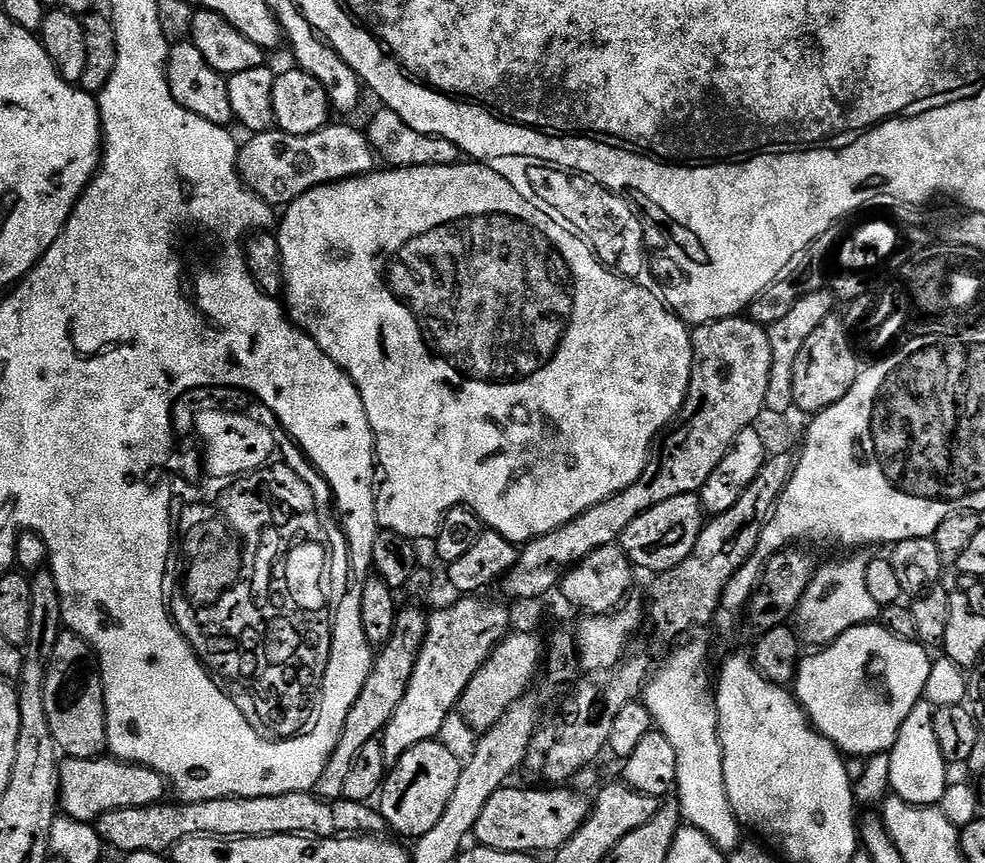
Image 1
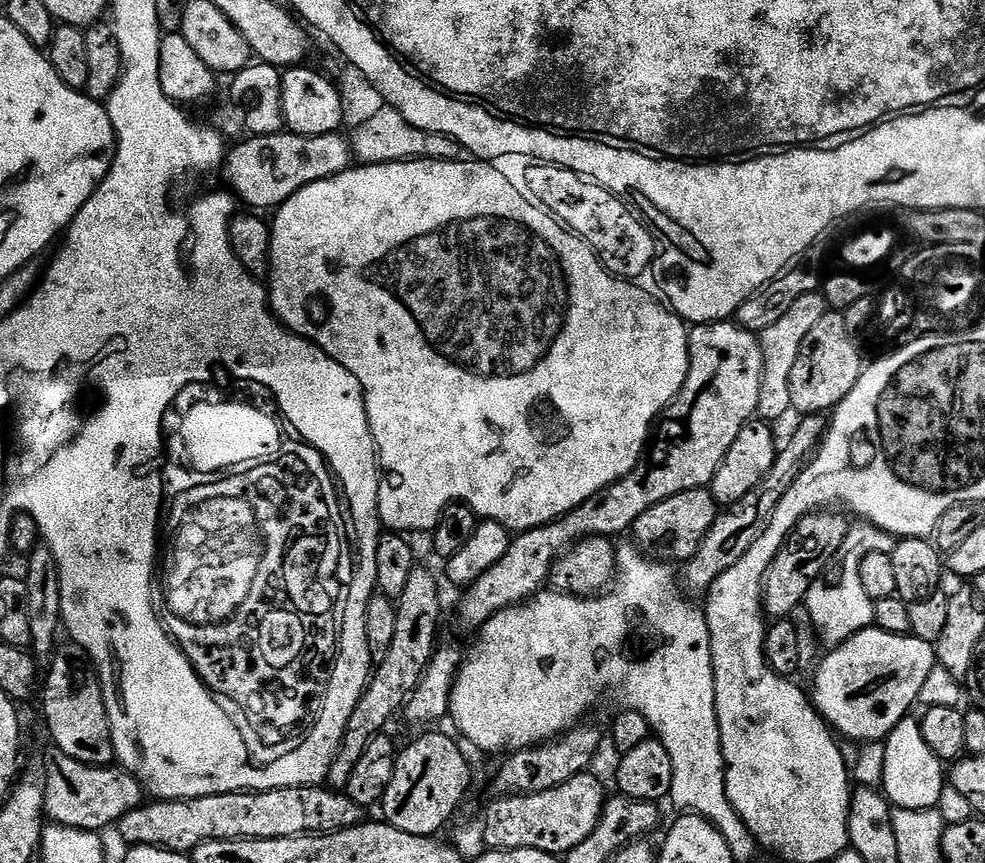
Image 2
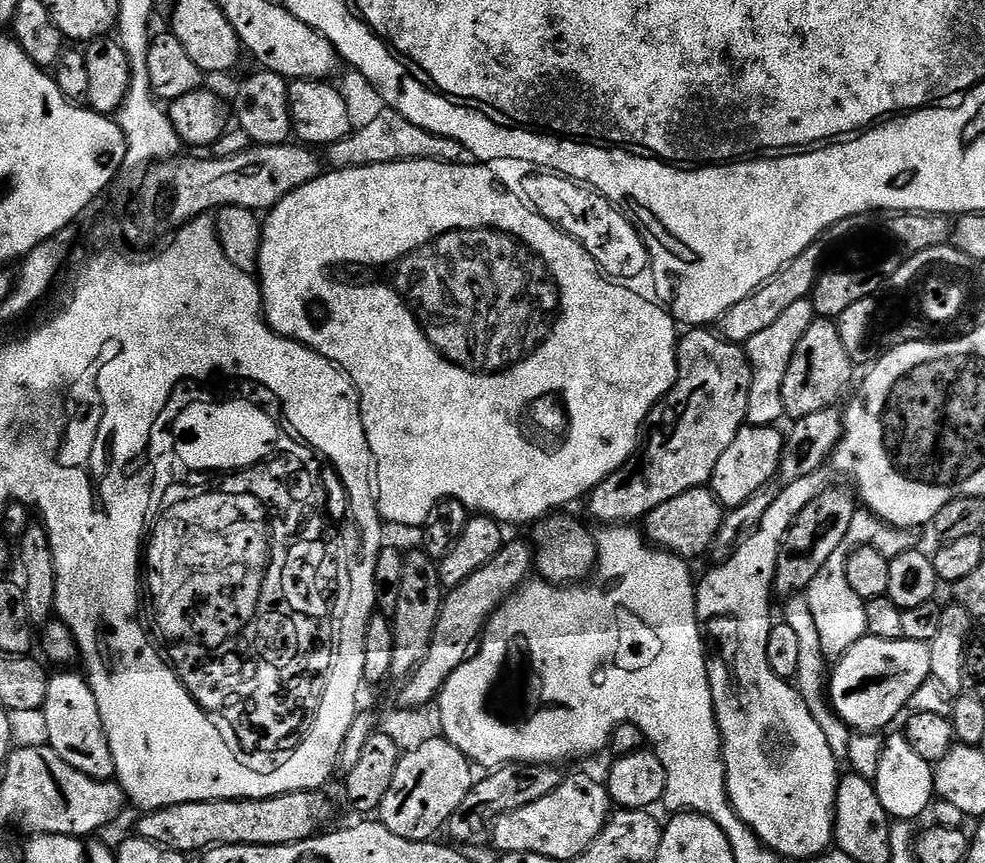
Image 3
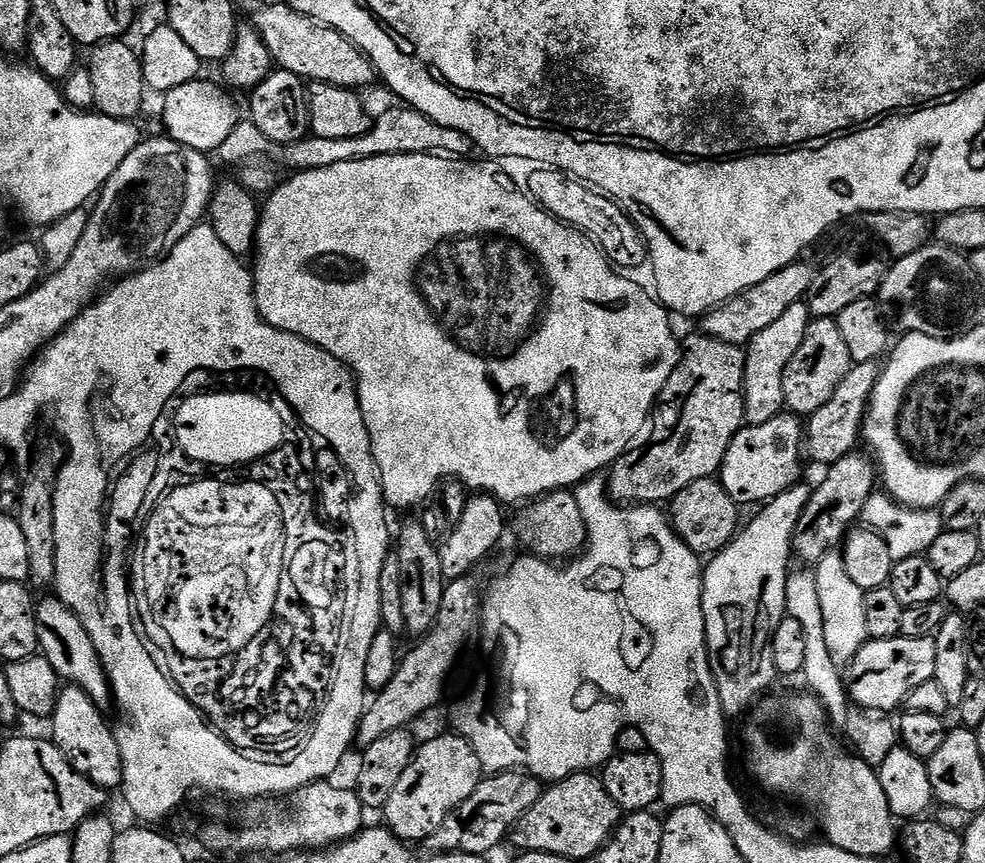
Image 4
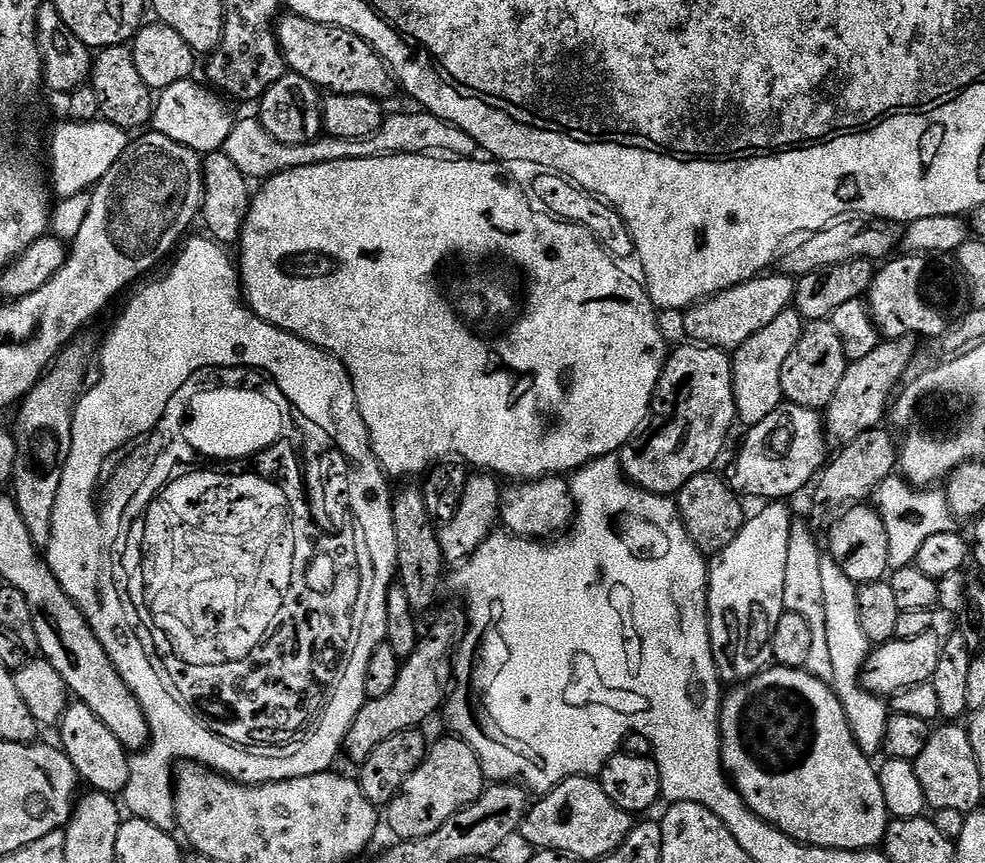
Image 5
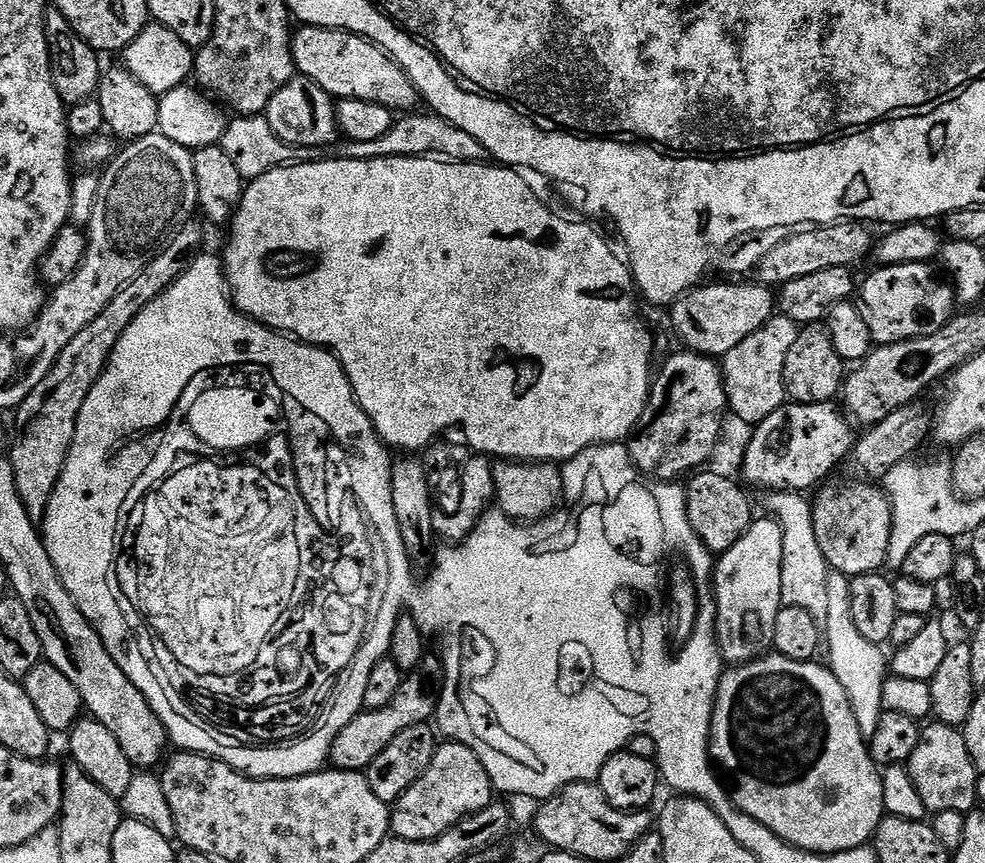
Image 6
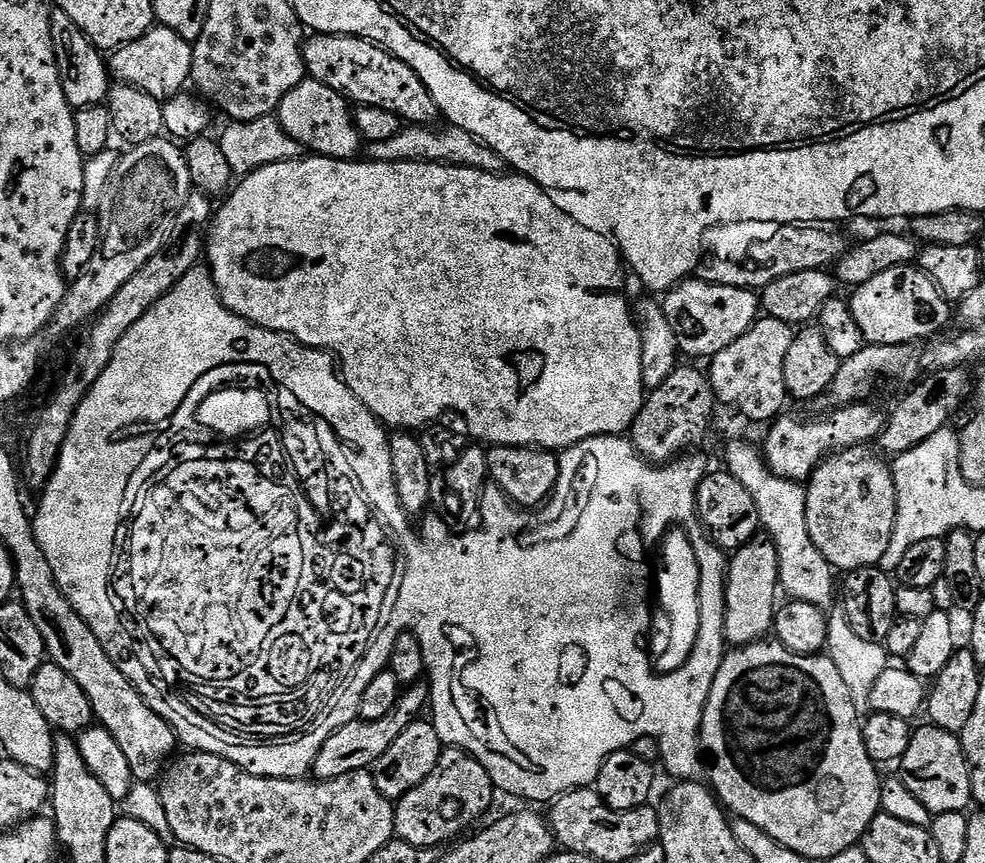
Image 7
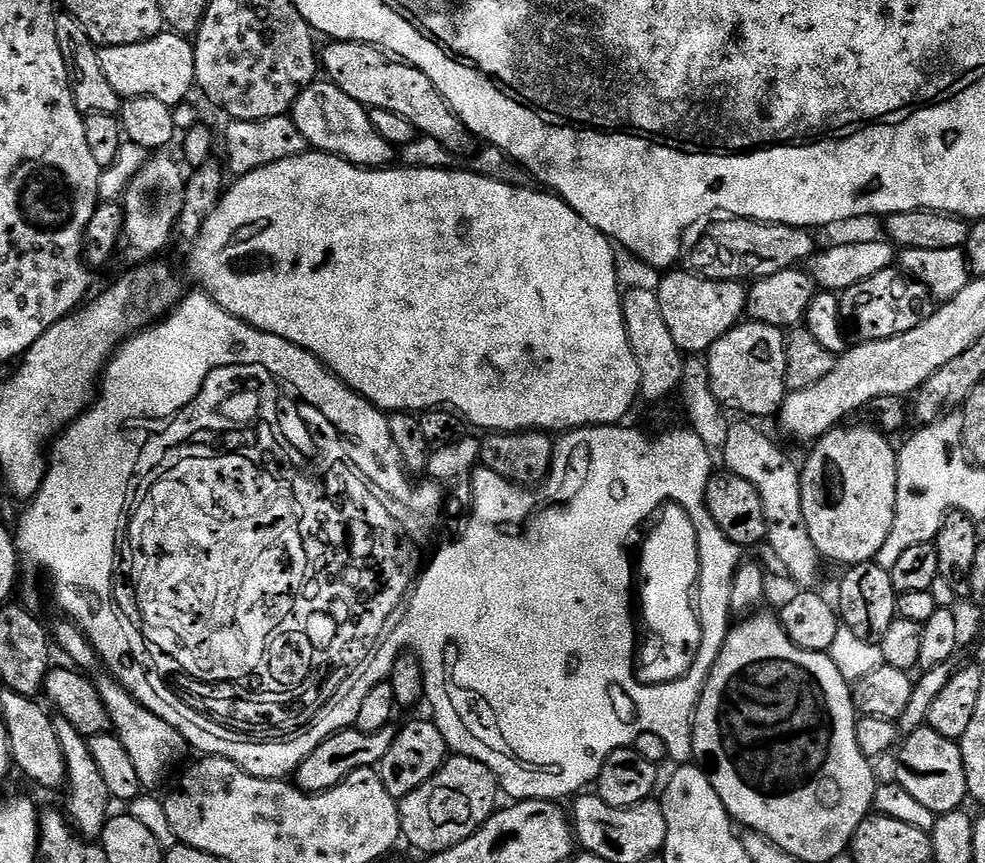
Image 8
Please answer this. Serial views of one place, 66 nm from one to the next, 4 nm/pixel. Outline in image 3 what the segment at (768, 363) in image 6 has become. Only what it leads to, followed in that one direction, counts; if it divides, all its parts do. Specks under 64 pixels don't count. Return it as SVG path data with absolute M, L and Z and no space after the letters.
M811 299L793 302L782 313L782 318L778 318L778 322L773 322L767 330L761 330L759 334L754 334L754 338L748 340L746 351L752 366L748 424L776 426L781 423L780 419L785 419L782 382L786 382L786 370L790 370L790 358L794 358L794 350L798 350L798 342L802 342L802 334L810 330L815 319L817 314Z

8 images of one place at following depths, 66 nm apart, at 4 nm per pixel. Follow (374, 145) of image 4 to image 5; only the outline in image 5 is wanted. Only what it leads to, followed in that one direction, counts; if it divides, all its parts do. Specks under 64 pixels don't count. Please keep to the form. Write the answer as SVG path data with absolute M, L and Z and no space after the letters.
M415 111L396 112L393 116L392 113L385 115L379 130L365 140L336 139L326 134L307 144L284 144L278 142L265 130L264 124L257 117L252 116L252 118L244 120L239 119L235 123L222 151L227 154L228 158L232 159L234 166L241 170L244 176L247 176L250 180L255 180L255 178L258 178L257 180L265 180L286 171L286 169L320 165L322 162L353 160L354 158L366 158L367 156L395 156L401 152L406 154L447 154L452 158L472 158L477 155L478 146L474 142L474 138L470 138L470 134L466 134L461 128L455 128L452 124L447 124L444 120L439 120L433 112Z

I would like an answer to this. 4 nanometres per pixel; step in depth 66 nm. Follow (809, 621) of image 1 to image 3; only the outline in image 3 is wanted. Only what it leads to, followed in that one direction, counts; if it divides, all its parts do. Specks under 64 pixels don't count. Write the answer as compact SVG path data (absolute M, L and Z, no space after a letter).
M858 510L854 518L850 518L850 530L846 538L842 538L842 546L838 546L838 550L830 554L826 566L818 570L818 578L810 589L810 601L818 626L818 635L821 638L822 654L829 661L839 660L846 654L846 650L850 650L850 646L854 646L854 642L868 635L866 602L856 593L854 586L850 586L848 557L861 546L876 548L889 557L911 552L914 548L912 536L913 533L909 529L896 528L895 525L888 524L883 517L871 510Z

